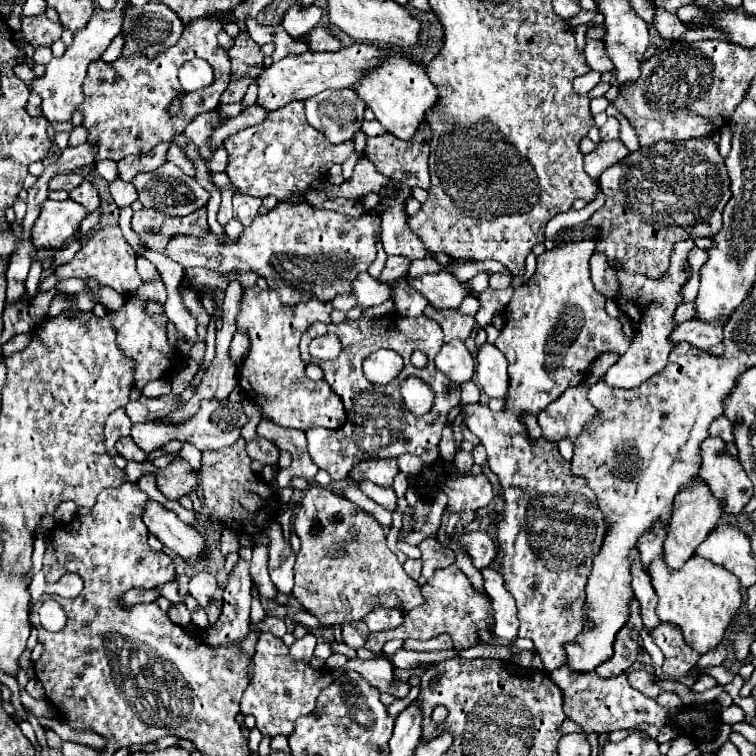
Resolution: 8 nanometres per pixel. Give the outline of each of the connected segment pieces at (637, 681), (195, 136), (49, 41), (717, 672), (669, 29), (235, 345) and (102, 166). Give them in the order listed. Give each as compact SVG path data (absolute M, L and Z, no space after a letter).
M629 671L629 683L635 687L635 689L639 689L641 693L645 693L645 695L649 695L649 697L657 697L659 695L659 687L657 687L657 683L655 683L655 677L653 677L653 673L649 673L649 671Z
M215 107L215 109L211 109L209 113L197 115L197 117L187 125L187 129L183 131L183 135L197 145L199 155L201 155L201 159L203 159L205 163L209 163L211 157L213 157L213 153L215 153L215 149L211 147L211 135L213 135L213 131L215 131L219 125L223 125L225 121L227 121L227 119L221 117L219 109Z
M35 15L35 17L23 17L21 23L21 33L25 35L25 39L33 45L53 45L59 37L61 37L63 27L57 23L51 23L47 19L47 15Z
M715 666L709 667L709 669L703 669L703 671L699 671L699 675L702 674L711 675L720 685L730 683L734 678L734 675L723 666Z
M655 9L655 27L657 27L659 35L669 41L679 41L687 33L683 21L679 21L679 17L669 15L663 9Z
M237 331L229 347L229 357L233 359L233 363L241 363L245 355L247 355L247 335Z
M103 159L103 161L97 161L95 163L95 169L97 173L107 179L107 181L115 181L117 179L117 163L115 161L109 161L109 159Z

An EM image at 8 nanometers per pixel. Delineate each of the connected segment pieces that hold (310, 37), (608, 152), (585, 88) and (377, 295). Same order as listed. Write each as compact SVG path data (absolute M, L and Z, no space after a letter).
M313 27L309 33L307 33L307 45L311 51L337 51L337 49L343 49L343 43L329 33L327 27Z
M601 141L593 153L585 155L587 173L591 173L591 177L599 179L603 169L611 167L613 163L621 161L627 155L629 155L629 149L625 147L623 141Z
M589 71L587 75L577 77L575 83L573 83L573 87L575 87L577 93L585 95L585 93L589 93L589 91L599 83L599 81L601 81L601 73L597 73L597 71Z
M361 273L355 279L353 285L353 295L357 297L357 307L369 307L369 305L379 305L385 303L387 299L393 297L393 283L383 283L369 273Z

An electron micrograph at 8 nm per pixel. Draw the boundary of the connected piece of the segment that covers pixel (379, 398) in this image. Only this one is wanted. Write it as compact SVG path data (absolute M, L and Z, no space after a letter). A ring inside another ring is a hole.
M389 313L389 315L377 317L377 319L361 317L357 321L343 321L339 325L333 325L333 323L331 325L323 325L323 323L311 325L303 333L301 343L299 343L301 359L305 363L315 363L323 369L325 381L341 397L341 401L347 409L347 421L339 429L325 429L325 427L307 429L307 433L305 433L307 447L309 447L309 455L313 459L313 463L319 469L325 469L331 475L331 479L335 479L335 481L347 479L349 471L355 465L359 465L361 461L399 457L403 453L417 455L427 465L433 465L439 459L439 441L441 441L441 431L445 427L447 415L459 403L459 387L453 381L447 381L447 377L443 377L443 373L439 373L439 369L435 369L435 363L433 363L433 357L437 355L441 345L443 345L443 331L439 329L439 323L429 319L427 315L403 317L399 313ZM327 331L335 333L341 339L343 349L335 361L317 361L315 357L309 355L307 347L315 335L323 335ZM377 349L393 349L405 359L405 371L389 385L373 385L365 379L363 371L359 371L359 373L355 371L355 369L361 369L361 363ZM415 349L421 349L427 353L427 357L429 357L427 367L415 369L411 365L409 357ZM407 377L421 377L425 383L431 385L431 389L435 393L435 403L433 403L431 411L421 417L413 415L405 407L403 397L399 393L399 383Z

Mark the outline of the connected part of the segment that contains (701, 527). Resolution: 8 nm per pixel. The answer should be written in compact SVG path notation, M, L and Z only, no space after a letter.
M693 477L681 491L679 497L675 497L675 505L673 505L673 517L671 517L671 527L669 527L669 537L665 541L665 561L667 565L671 565L673 569L679 569L697 549L699 543L703 543L707 539L707 535L713 531L713 527L719 523L721 515L723 515L723 507L725 503L711 491L711 487L701 479L701 477Z

